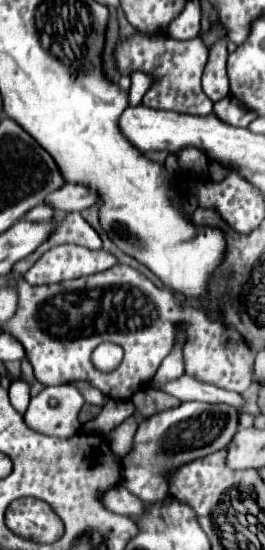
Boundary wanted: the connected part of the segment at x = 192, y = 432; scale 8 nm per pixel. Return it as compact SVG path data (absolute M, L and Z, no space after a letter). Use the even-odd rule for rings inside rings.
M181 402L179 406L157 412L147 420L143 418L133 440L133 450L123 458L123 484L145 504L155 504L167 496L165 474L171 466L181 466L191 458L201 458L201 454L225 448L237 430L239 412L229 404Z

